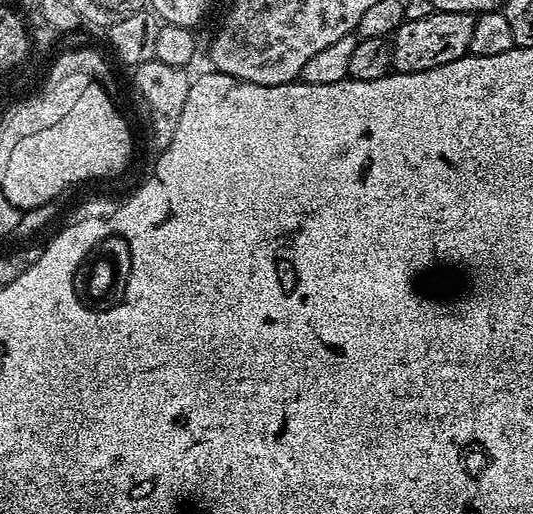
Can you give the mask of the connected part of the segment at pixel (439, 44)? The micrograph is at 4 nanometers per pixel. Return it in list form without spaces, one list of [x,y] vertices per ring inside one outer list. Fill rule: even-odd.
[[[433,10],[426,18],[405,20],[390,37],[392,65],[398,72],[421,72],[434,70],[434,66],[446,66],[468,55],[470,37],[476,16],[471,12],[437,12]]]

